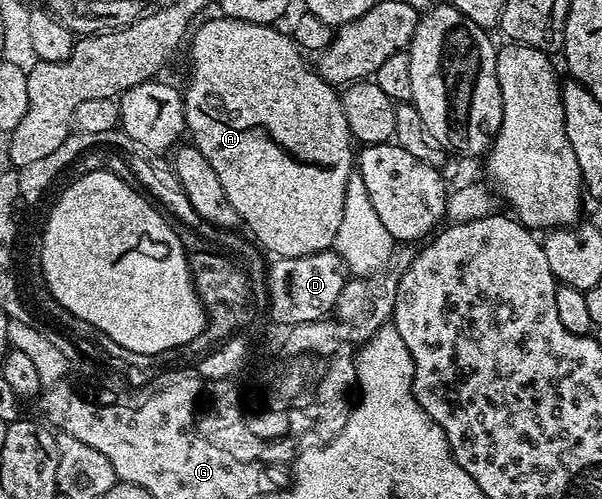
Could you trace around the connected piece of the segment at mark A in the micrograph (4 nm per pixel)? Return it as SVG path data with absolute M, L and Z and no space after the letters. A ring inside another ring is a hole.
M227 18L219 19L206 21L200 29L197 27L191 33L190 43L187 45L187 48L189 47L188 85L183 85L182 88L184 127L187 135L190 137L191 143L195 144L198 150L202 150L202 158L206 158L206 162L210 162L214 174L218 174L218 182L222 182L222 190L226 190L226 198L230 198L230 206L234 206L234 210L238 210L241 225L252 231L251 239L265 253L273 252L271 255L276 258L282 256L298 258L299 256L309 256L315 252L327 252L335 245L338 226L342 226L342 206L346 194L346 182L354 175L354 148L352 152L354 141L350 126L346 122L341 93L333 85L326 83L315 67L310 66L309 61L308 64L304 61L305 53L287 31L286 33L279 32L279 27L271 24L255 24Z

